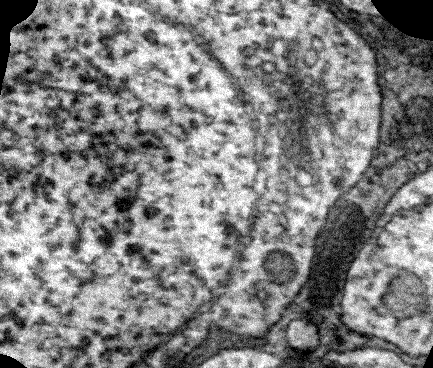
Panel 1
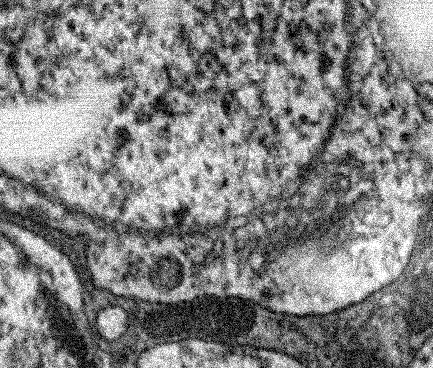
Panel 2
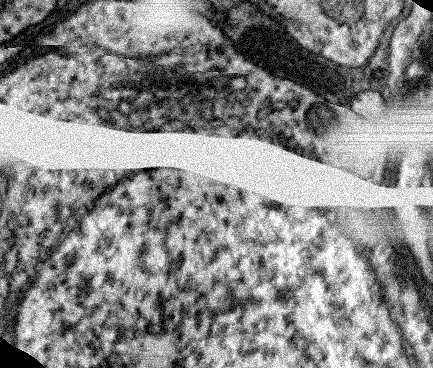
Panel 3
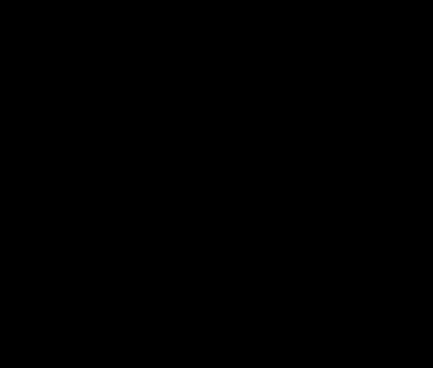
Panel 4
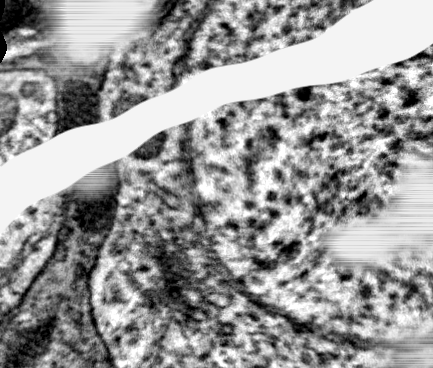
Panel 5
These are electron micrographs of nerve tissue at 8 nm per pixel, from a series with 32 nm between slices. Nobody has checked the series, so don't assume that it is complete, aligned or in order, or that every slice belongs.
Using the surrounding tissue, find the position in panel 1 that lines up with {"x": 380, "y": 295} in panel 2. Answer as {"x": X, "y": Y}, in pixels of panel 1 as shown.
{"x": 384, "y": 79}

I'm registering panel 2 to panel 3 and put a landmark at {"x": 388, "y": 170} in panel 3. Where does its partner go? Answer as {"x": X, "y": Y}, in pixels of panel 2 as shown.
{"x": 84, "y": 268}

